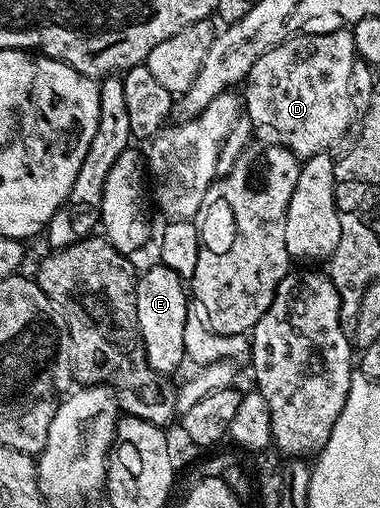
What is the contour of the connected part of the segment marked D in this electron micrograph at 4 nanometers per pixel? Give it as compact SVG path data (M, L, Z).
M327 30L324 34L307 34L311 32L300 32L293 38L287 38L281 44L277 44L277 48L273 48L269 52L265 52L265 56L261 56L261 60L257 60L257 64L253 64L253 68L247 74L245 79L245 87L247 91L242 91L241 98L245 103L246 117L251 119L252 127L263 130L268 130L272 134L274 141L280 146L285 146L287 149L295 153L296 158L300 160L313 157L315 153L330 151L332 147L338 143L346 130L352 129L353 115L351 113L351 77L353 76L353 64L357 61L355 51L354 36L352 31L346 30Z

